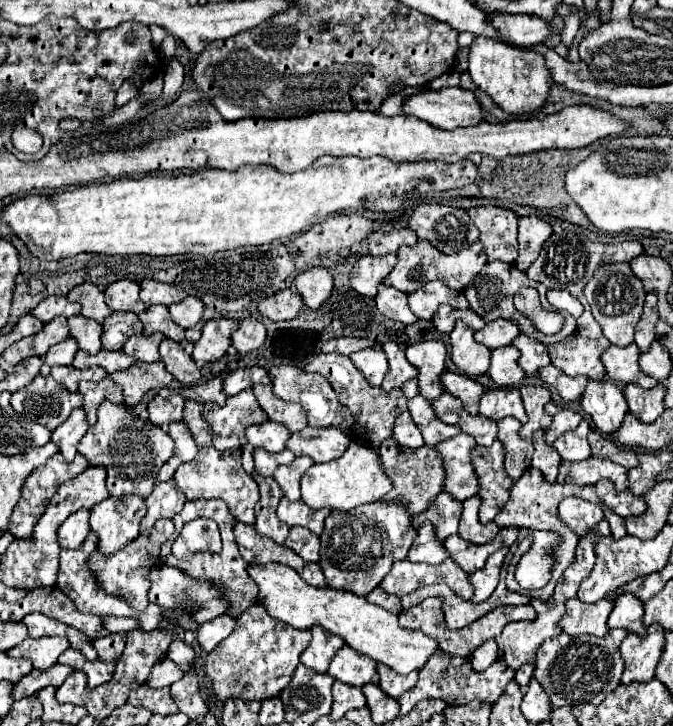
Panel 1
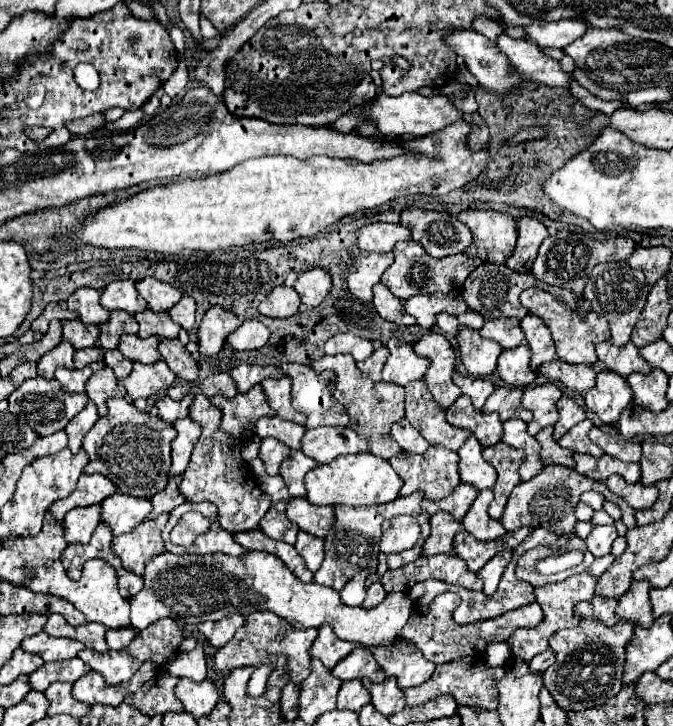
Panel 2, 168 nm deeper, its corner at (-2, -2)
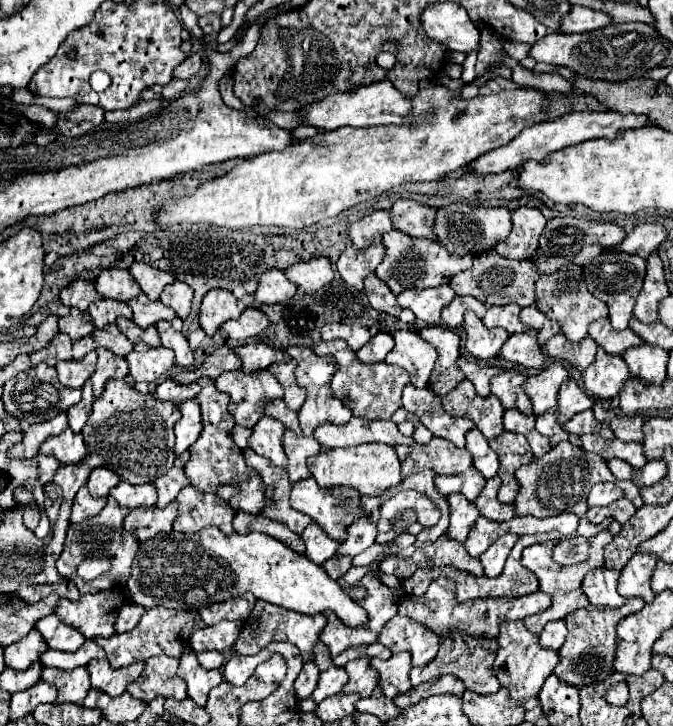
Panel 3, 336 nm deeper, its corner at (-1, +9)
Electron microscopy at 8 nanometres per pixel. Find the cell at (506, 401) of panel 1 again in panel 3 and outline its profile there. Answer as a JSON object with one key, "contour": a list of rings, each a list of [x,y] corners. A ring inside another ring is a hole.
{"contour":[[[505,370],[497,374],[495,380],[491,382],[491,392],[501,400],[503,408],[517,408],[523,414],[533,414],[531,402],[523,392],[525,380],[527,380],[527,374],[519,370]]]}

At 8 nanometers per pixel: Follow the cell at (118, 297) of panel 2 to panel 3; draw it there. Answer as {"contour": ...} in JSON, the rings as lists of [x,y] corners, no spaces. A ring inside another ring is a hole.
{"contour":[[[117,268],[101,270],[101,274],[95,280],[95,288],[97,292],[101,292],[103,298],[113,298],[121,302],[127,302],[141,292],[139,284],[133,280],[129,270],[117,270]]]}

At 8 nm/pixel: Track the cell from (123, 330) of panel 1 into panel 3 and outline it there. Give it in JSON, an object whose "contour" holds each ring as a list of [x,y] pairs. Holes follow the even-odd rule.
{"contour":[[[105,298],[93,302],[89,306],[89,314],[93,318],[95,328],[103,328],[105,324],[113,324],[117,320],[117,316],[125,316],[125,318],[131,318],[133,316],[131,308],[125,302],[105,300]]]}

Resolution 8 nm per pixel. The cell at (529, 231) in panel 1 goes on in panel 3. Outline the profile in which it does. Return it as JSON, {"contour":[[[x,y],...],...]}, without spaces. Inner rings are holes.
{"contour":[[[521,206],[513,212],[511,222],[511,234],[503,240],[503,244],[499,242],[495,246],[495,252],[511,260],[527,260],[539,248],[539,236],[547,220],[539,208]]]}

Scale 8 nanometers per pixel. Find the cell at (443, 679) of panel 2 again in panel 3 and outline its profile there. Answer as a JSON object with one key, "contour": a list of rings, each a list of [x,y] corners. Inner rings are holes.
{"contour":[[[453,632],[451,636],[443,636],[441,638],[441,646],[439,646],[439,652],[435,656],[435,660],[423,668],[411,668],[409,676],[411,676],[411,684],[413,686],[419,686],[421,682],[429,682],[429,680],[435,680],[443,674],[453,674],[457,676],[459,680],[465,682],[465,688],[471,690],[471,692],[477,692],[477,694],[493,694],[501,688],[497,676],[493,674],[493,660],[497,656],[497,638],[471,638],[465,634],[465,640],[463,640],[463,634],[461,632]]]}

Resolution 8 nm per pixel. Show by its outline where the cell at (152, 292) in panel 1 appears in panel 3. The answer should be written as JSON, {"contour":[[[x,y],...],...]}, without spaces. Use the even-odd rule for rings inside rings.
{"contour":[[[133,262],[129,268],[131,276],[137,280],[137,284],[141,286],[141,290],[151,298],[151,300],[159,300],[163,288],[167,284],[171,284],[175,278],[169,272],[157,270],[147,262]]]}

